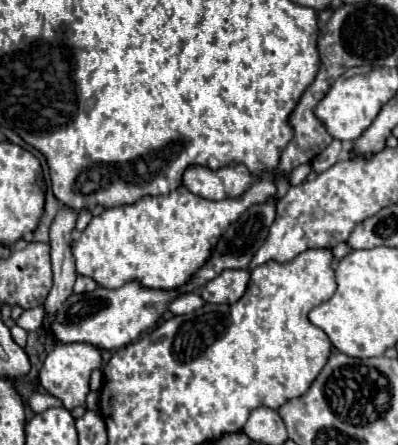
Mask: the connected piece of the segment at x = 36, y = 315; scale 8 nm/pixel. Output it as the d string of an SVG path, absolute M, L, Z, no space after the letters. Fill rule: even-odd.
M40 305L40 307L36 307L36 309L24 311L22 317L16 321L16 325L20 325L20 327L26 329L26 331L36 331L36 329L40 329L42 319L44 319L44 309L42 309L42 305Z

